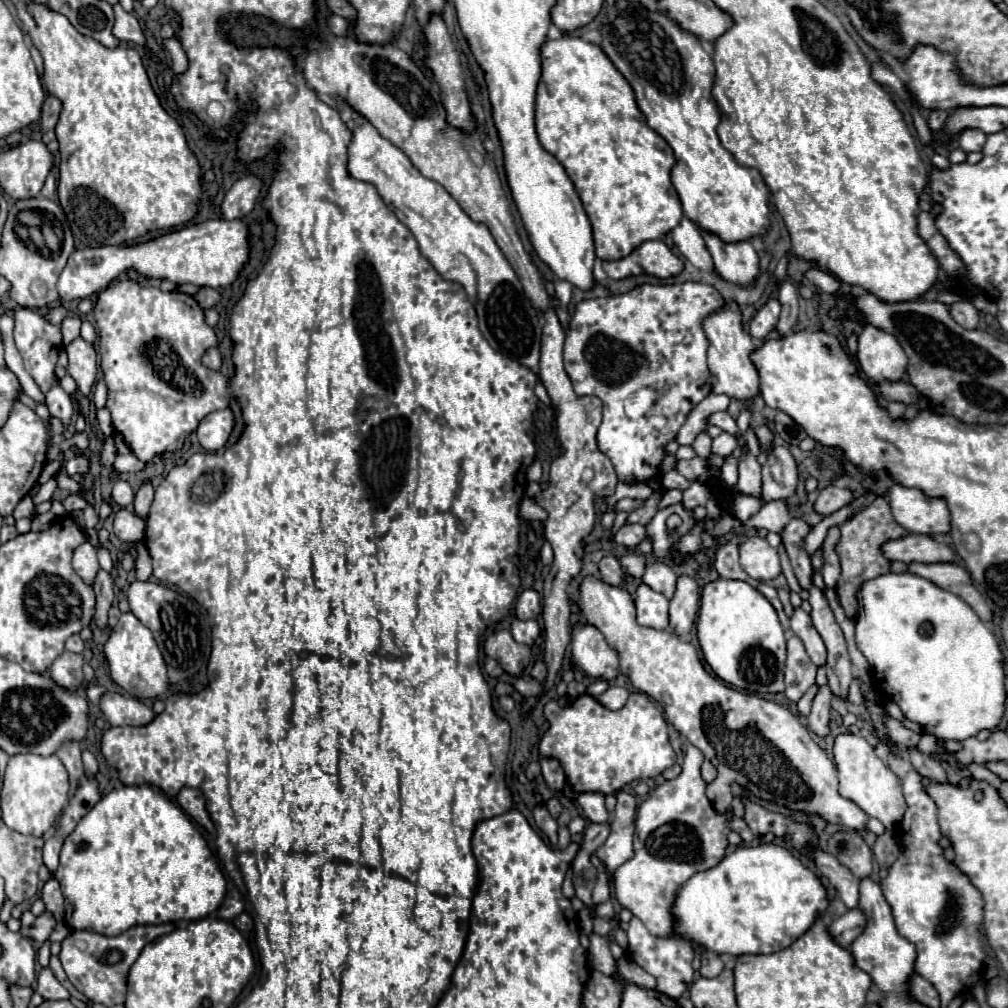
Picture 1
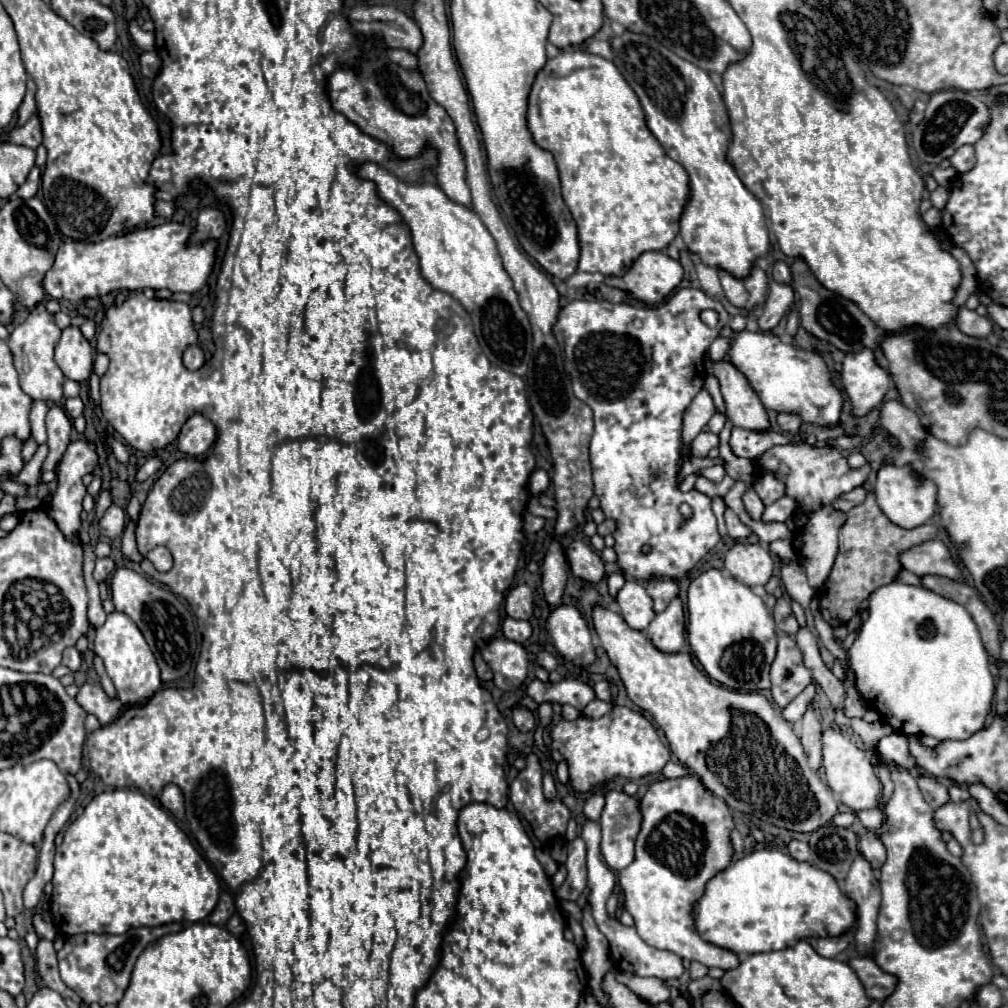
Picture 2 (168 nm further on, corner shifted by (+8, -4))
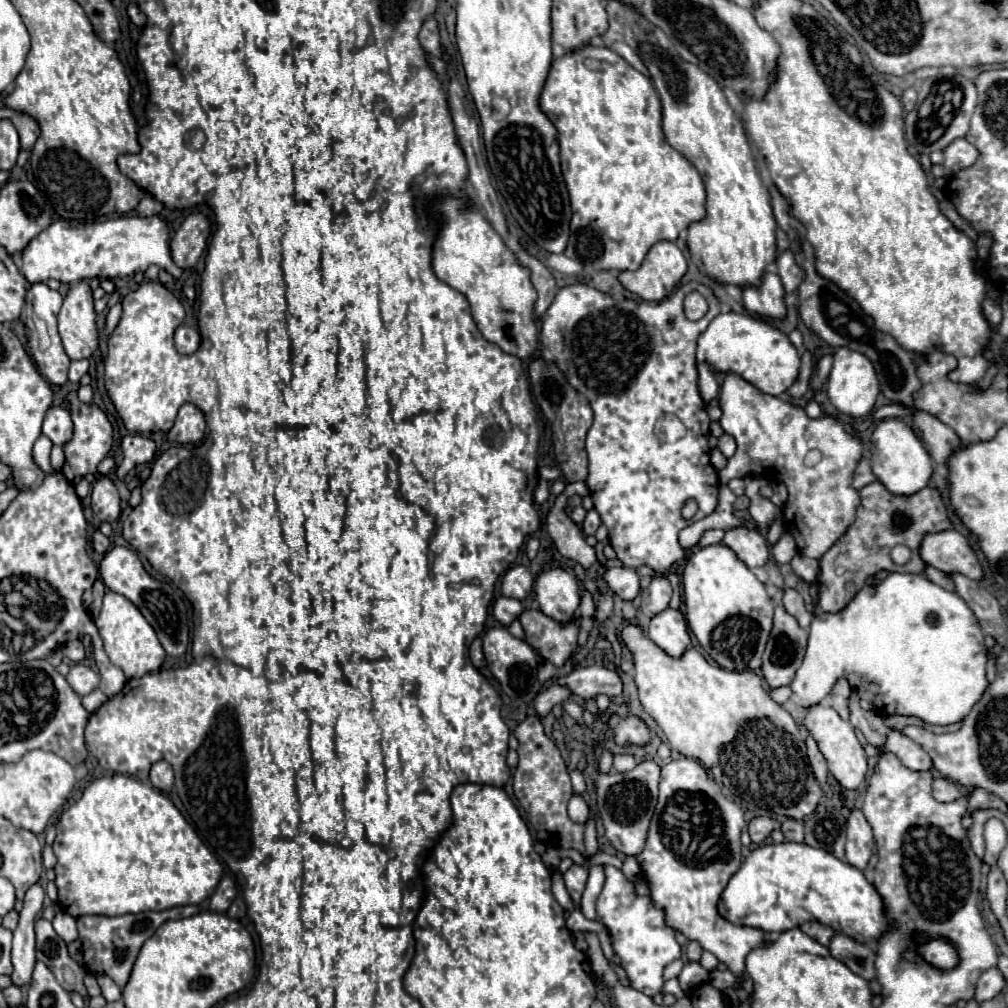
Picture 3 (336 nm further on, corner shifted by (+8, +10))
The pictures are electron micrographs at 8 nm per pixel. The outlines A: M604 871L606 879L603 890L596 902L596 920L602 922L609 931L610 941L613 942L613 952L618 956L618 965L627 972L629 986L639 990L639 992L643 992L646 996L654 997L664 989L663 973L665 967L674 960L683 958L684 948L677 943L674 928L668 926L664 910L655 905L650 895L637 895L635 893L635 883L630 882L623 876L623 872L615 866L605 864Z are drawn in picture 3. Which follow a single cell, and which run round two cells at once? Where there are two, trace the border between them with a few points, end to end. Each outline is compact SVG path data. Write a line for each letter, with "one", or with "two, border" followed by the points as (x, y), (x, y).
A: one

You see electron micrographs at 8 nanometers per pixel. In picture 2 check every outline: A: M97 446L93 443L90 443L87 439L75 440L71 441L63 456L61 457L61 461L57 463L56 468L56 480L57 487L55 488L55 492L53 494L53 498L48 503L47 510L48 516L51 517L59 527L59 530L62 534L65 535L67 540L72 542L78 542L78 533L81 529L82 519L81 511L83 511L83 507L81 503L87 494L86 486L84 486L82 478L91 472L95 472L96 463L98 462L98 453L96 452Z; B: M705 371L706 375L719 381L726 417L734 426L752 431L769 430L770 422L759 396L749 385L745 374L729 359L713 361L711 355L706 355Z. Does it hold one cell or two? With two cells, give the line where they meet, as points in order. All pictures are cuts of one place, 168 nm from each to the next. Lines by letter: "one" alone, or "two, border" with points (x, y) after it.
A: one
B: one

